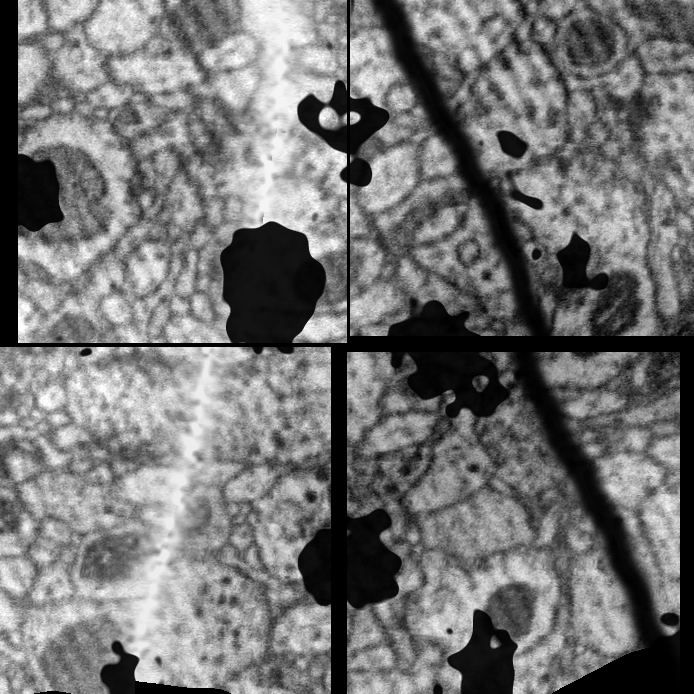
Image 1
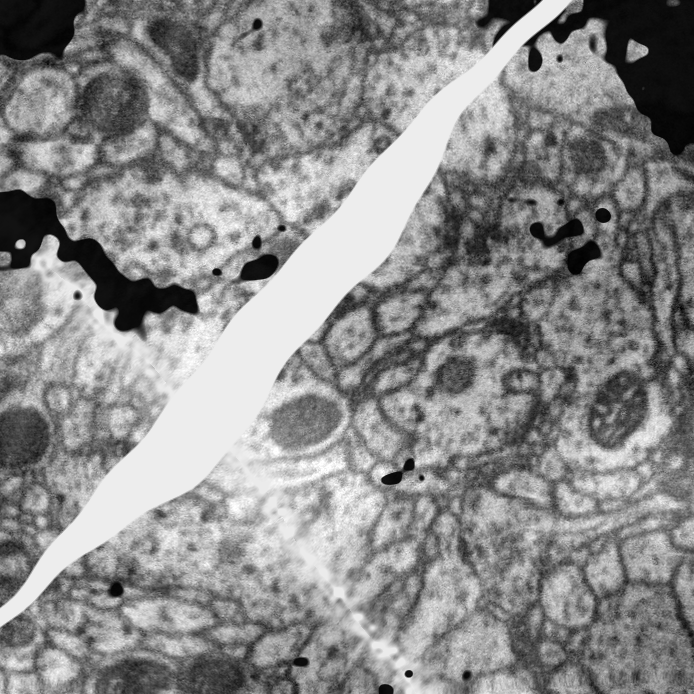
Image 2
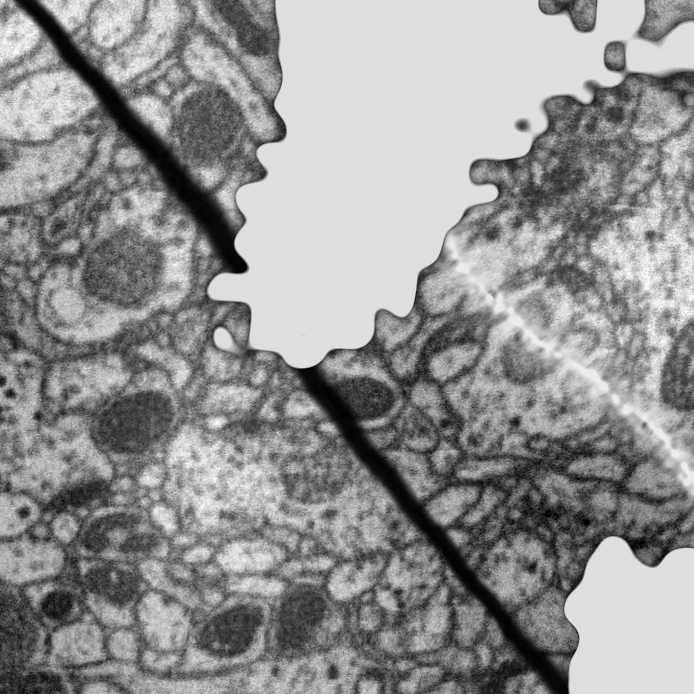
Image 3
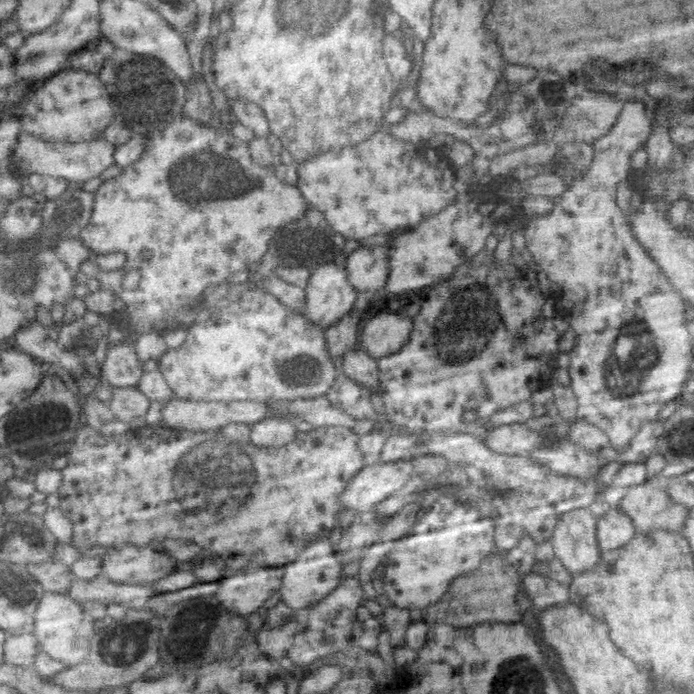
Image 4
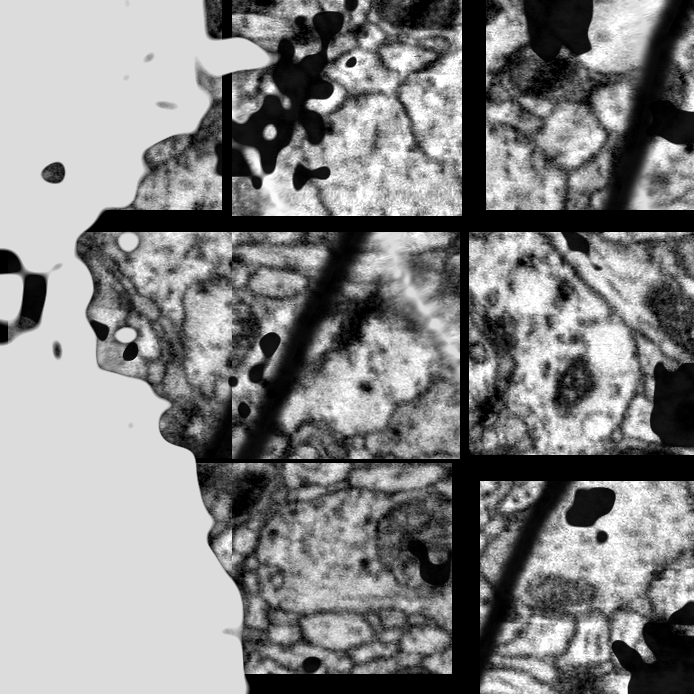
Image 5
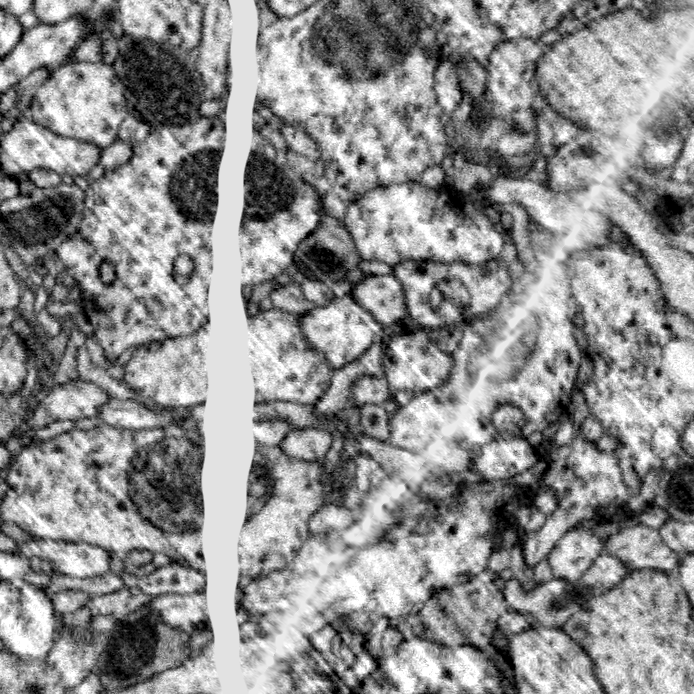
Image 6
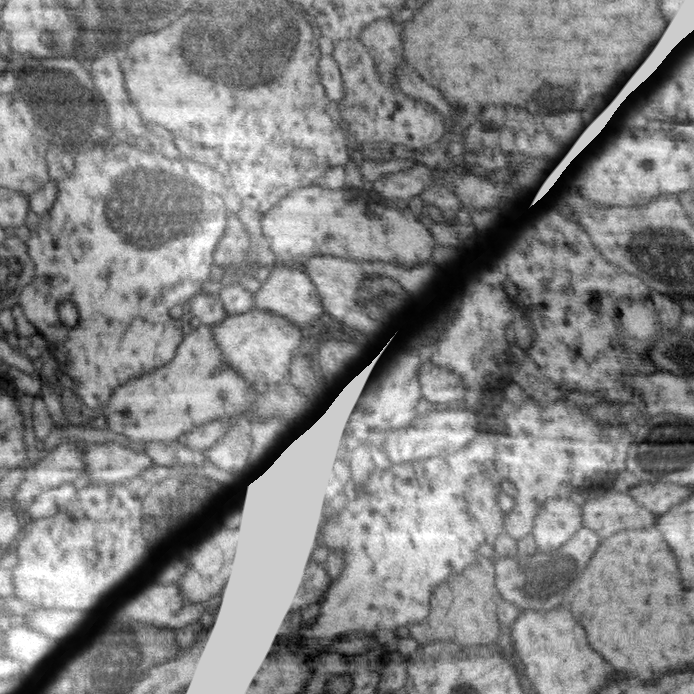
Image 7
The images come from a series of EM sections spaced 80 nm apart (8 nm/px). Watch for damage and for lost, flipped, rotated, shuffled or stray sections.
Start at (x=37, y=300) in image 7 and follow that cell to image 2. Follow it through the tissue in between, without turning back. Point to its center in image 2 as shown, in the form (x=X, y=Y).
(x=136, y=222)

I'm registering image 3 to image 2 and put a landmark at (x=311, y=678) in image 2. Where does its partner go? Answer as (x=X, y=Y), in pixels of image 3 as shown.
(x=393, y=605)

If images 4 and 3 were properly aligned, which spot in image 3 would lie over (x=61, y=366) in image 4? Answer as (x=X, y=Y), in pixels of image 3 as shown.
(x=158, y=362)

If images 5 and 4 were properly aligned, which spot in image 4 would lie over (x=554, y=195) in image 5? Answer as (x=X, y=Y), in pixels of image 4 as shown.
(x=300, y=362)

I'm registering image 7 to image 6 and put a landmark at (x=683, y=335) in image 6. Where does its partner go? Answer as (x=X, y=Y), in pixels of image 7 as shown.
(x=628, y=289)

